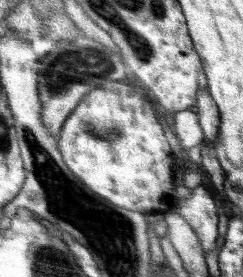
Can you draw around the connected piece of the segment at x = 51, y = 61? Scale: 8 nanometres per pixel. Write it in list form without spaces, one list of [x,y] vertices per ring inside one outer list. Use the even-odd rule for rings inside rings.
[[[84,36],[76,40],[62,38],[52,52],[39,61],[36,89],[42,105],[44,126],[54,140],[58,140],[60,129],[70,112],[92,88],[126,78],[124,66],[125,63],[122,64],[117,53],[114,54],[110,48],[106,48],[106,45],[100,44],[97,40]]]

